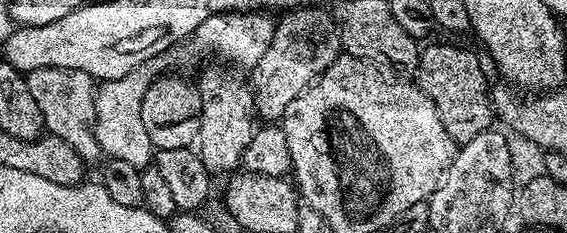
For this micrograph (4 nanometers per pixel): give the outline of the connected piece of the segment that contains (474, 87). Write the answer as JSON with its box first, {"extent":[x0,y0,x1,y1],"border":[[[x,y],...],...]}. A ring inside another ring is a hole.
{"extent":[415,45,494,141],"border":[[[429,45],[426,49],[424,46],[417,58],[415,83],[435,103],[435,111],[439,111],[439,119],[453,141],[475,139],[475,135],[494,124],[491,84],[485,78],[480,59],[471,50],[461,45]]]}

